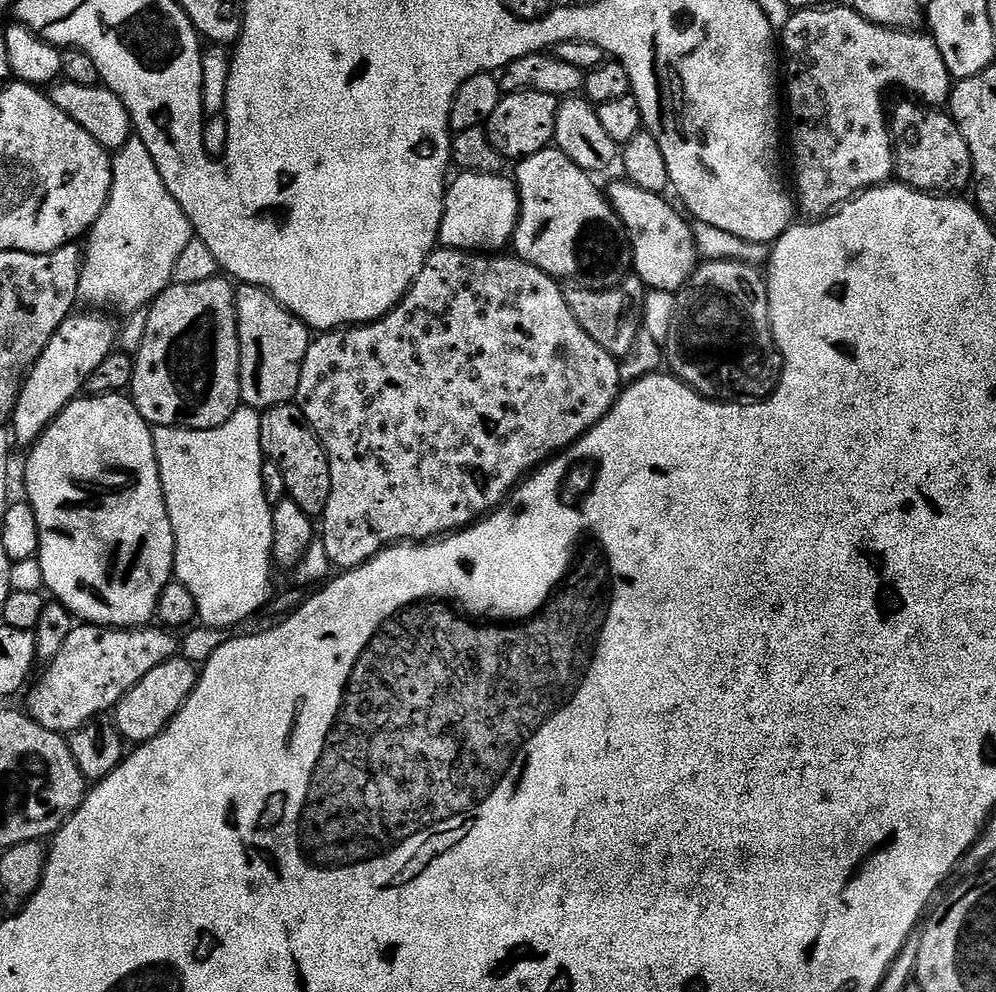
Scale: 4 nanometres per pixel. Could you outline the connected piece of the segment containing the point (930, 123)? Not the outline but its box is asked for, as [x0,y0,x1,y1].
[890,102,973,194]

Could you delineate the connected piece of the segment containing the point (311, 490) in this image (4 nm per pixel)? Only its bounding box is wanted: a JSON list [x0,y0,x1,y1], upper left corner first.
[260,403,330,517]

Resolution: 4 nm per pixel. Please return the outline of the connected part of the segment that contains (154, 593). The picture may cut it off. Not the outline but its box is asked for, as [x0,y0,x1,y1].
[24,395,176,630]

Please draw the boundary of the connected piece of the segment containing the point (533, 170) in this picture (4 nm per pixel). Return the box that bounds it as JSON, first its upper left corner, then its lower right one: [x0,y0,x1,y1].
[511,146,632,292]

